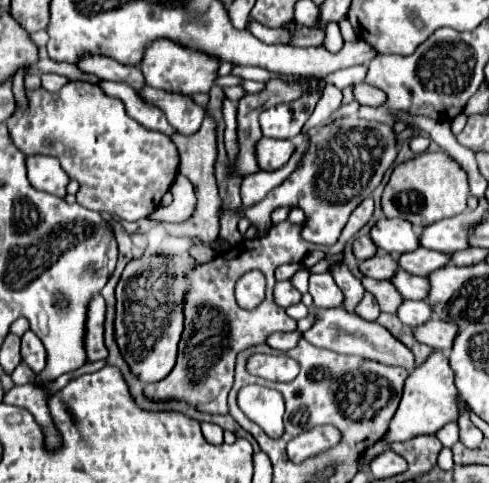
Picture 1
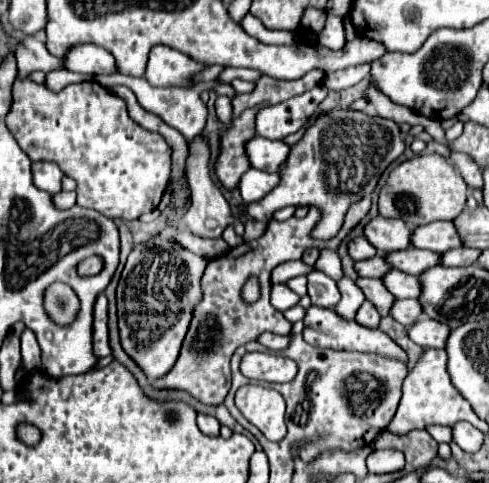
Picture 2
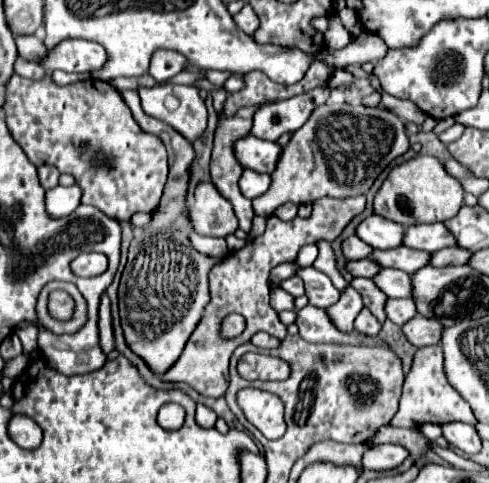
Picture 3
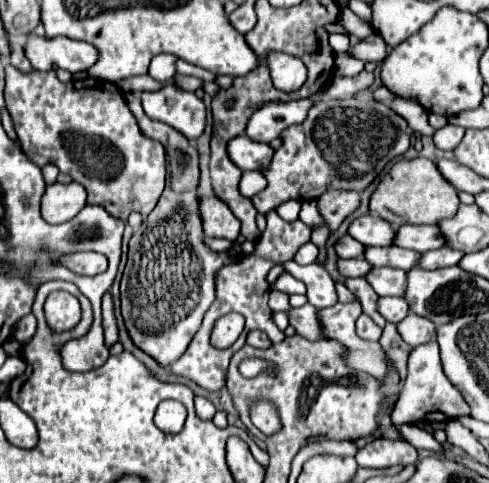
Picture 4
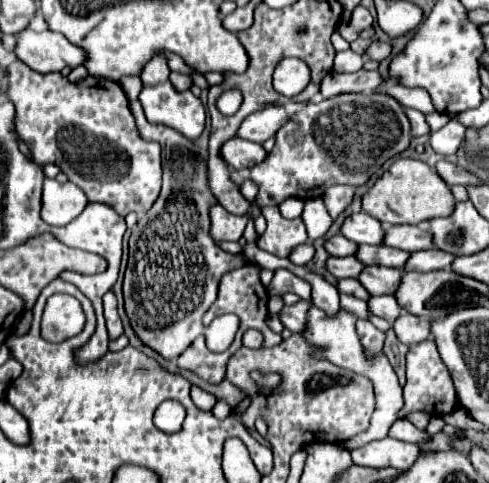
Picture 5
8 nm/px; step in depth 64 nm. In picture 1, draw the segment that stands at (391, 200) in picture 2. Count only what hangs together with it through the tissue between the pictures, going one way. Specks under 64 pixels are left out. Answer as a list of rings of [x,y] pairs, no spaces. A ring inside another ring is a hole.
[[[424,152],[416,158],[398,164],[390,176],[390,182],[382,194],[382,210],[386,218],[404,218],[412,222],[416,232],[422,232],[426,226],[456,216],[466,210],[468,200],[468,174],[456,164],[446,152]]]

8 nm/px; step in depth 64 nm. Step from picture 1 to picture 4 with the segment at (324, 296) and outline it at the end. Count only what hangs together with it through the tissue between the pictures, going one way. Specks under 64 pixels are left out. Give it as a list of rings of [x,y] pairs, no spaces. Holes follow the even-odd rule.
[[[290,260],[288,264],[282,264],[294,278],[302,280],[308,288],[306,296],[308,302],[316,308],[328,308],[332,304],[338,302],[336,296],[336,288],[334,288],[334,280],[330,278],[330,274],[318,266],[318,264],[308,264],[308,266],[300,266],[294,260]]]

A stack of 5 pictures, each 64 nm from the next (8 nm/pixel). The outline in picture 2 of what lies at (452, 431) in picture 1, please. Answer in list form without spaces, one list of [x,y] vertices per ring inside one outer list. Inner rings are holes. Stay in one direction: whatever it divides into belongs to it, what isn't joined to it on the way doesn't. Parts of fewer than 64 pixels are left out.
[[[429,426],[426,431],[438,442],[438,443],[450,443],[452,441],[452,427],[450,426]]]

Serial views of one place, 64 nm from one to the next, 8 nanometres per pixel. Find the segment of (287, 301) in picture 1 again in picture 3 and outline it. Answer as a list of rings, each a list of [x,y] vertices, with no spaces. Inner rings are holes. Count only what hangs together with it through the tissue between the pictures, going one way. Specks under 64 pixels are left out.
[[[280,286],[272,288],[270,292],[270,304],[276,312],[282,312],[282,310],[292,310],[294,308],[294,296],[288,294],[286,290],[282,290]]]

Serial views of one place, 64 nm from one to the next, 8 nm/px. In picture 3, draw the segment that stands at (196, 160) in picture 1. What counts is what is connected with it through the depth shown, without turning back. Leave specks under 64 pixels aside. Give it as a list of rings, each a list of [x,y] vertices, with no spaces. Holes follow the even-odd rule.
[[[200,182],[194,190],[194,202],[190,204],[188,218],[192,230],[200,236],[228,236],[236,232],[238,220],[232,204],[216,190],[212,182]]]

